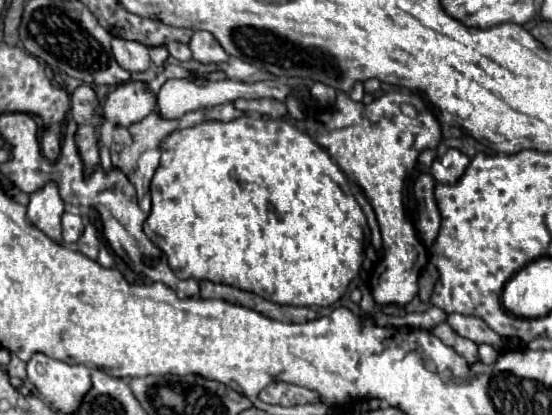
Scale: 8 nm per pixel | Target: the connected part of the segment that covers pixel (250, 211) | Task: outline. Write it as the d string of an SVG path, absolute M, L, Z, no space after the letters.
M240 116L230 122L220 120L206 120L202 124L176 130L160 144L162 160L152 178L152 210L148 220L144 222L146 236L168 256L168 264L178 278L196 278L196 280L210 280L216 284L228 284L240 290L254 292L270 302L276 304L290 304L290 306L332 306L348 288L350 280L356 278L360 264L364 260L364 246L368 238L368 224L366 216L356 202L348 176L340 170L340 166L330 158L328 150L316 144L308 134L298 130L294 124L286 120L272 120L272 118L254 118L254 116Z

